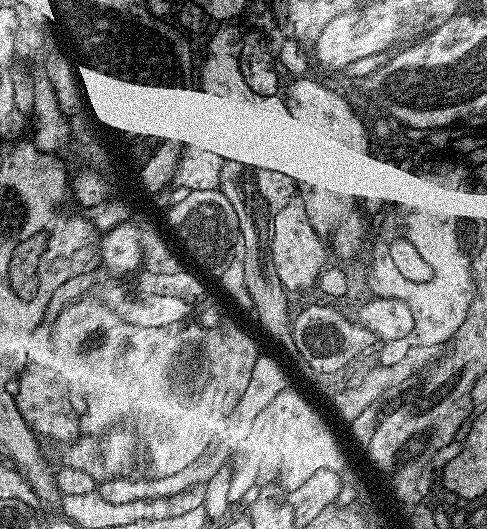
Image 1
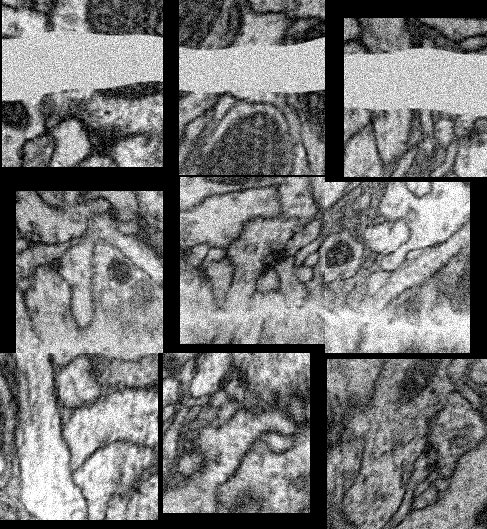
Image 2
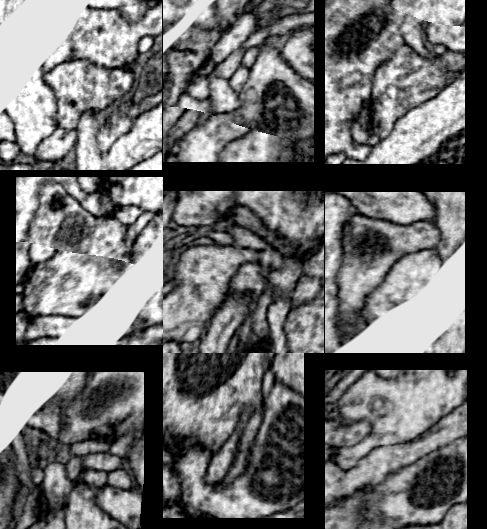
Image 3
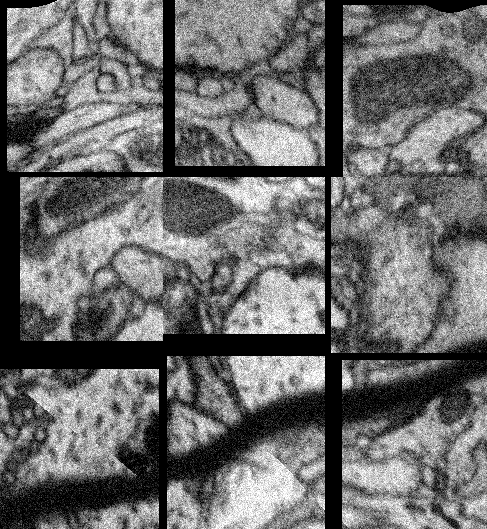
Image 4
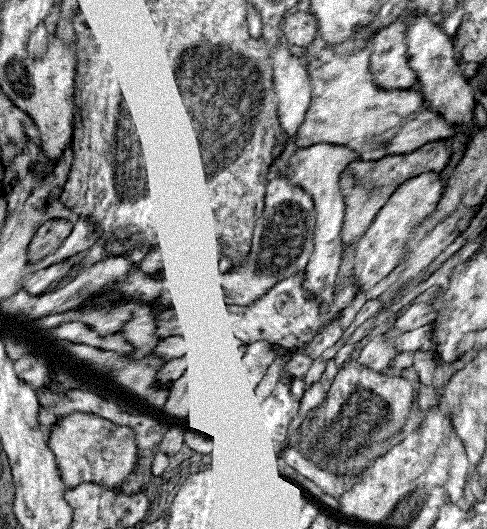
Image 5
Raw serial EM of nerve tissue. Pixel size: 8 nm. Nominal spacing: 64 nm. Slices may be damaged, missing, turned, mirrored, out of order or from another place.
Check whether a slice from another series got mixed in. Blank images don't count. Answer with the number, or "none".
4

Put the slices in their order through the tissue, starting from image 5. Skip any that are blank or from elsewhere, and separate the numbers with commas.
5, 3, 2, 1

